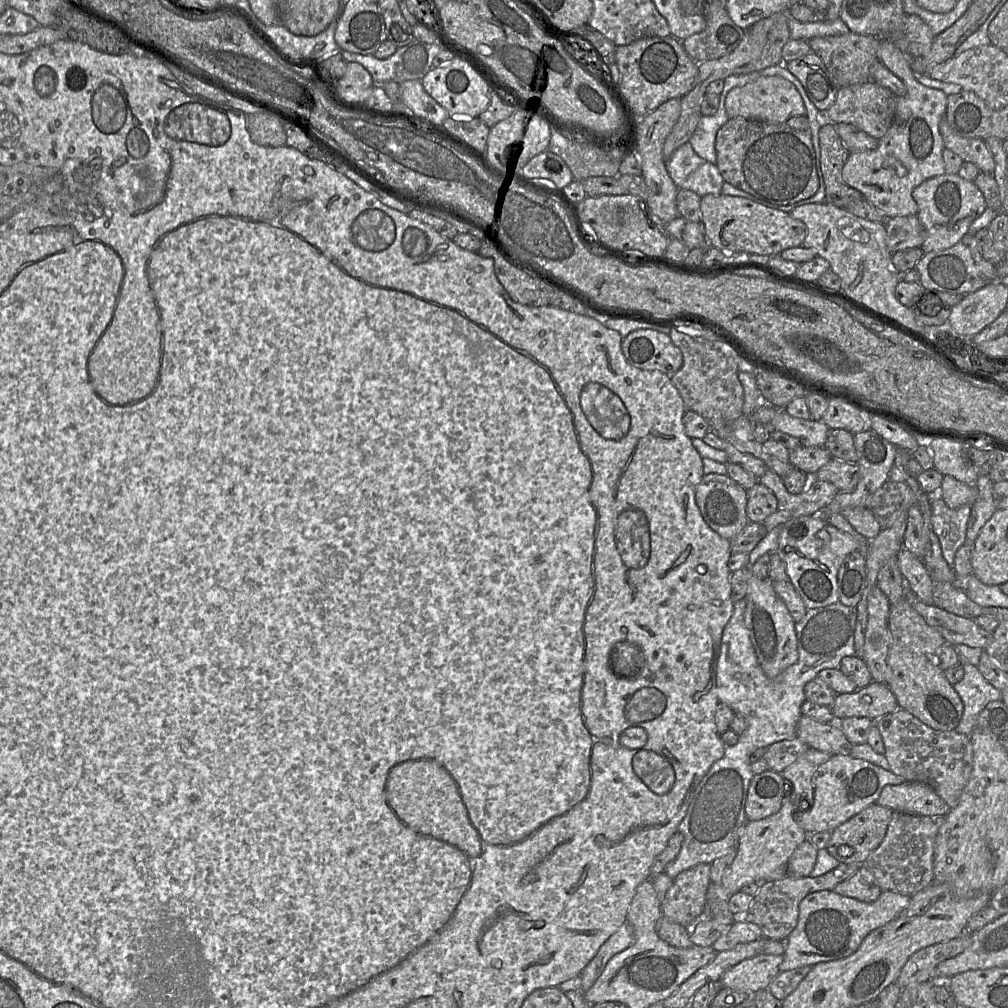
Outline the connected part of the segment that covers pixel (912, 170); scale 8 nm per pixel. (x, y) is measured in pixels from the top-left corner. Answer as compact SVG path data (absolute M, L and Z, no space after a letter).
M879 40L877 59L904 82L906 93L898 97L893 124L878 140L878 147L874 150L850 151L841 176L848 186L858 190L887 218L917 215L918 206L912 196L914 189L927 179L945 173L942 157L945 147L939 125L946 112L947 95L941 90L922 85L911 68L910 58L891 41Z

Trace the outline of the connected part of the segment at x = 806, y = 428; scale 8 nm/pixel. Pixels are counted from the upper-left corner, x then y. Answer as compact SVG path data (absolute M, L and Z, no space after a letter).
M776 409L776 430L800 440L803 447L824 447L829 427L822 420L804 420L789 415L785 409Z

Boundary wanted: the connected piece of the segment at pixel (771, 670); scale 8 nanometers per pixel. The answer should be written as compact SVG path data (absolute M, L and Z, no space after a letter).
M751 574L746 595L745 625L750 633L758 662L768 678L776 678L798 660L796 622L776 594L772 581Z

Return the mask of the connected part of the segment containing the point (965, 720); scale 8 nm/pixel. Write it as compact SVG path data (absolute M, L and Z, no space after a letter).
M960 656L959 664L964 669L964 676L952 687L963 703L963 714L955 731L969 736L976 728L981 711L990 702L1002 700L1002 696L999 690L986 681L976 666Z

